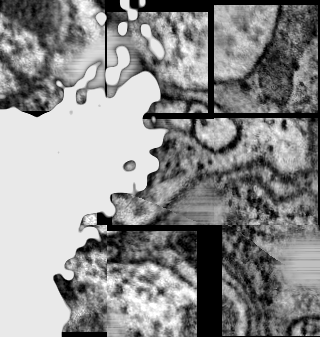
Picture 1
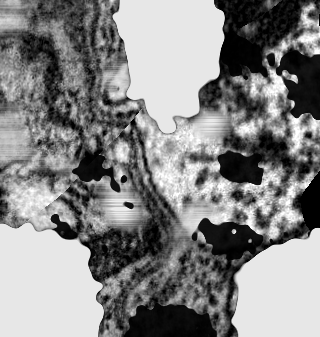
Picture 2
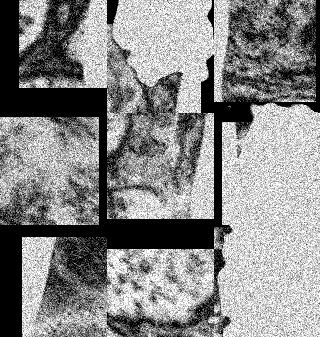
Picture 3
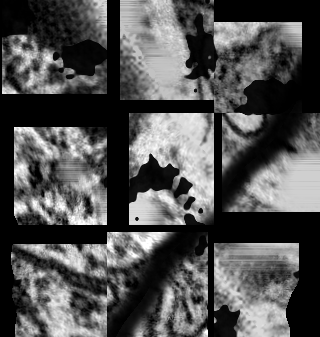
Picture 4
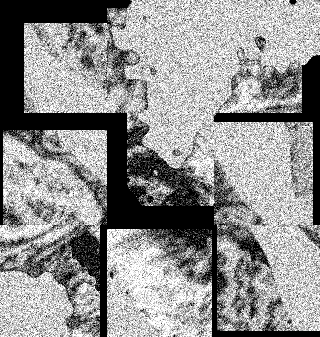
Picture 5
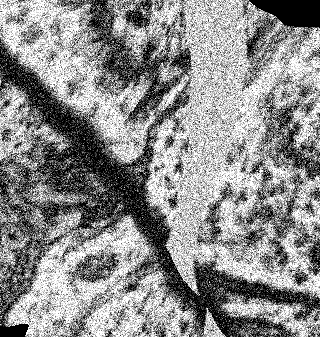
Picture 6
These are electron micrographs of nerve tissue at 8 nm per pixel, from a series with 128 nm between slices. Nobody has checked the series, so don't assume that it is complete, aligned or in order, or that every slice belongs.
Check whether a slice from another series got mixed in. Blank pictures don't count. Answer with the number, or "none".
none

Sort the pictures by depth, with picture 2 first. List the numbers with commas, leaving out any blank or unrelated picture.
2, 4, 3, 1, 5, 6

